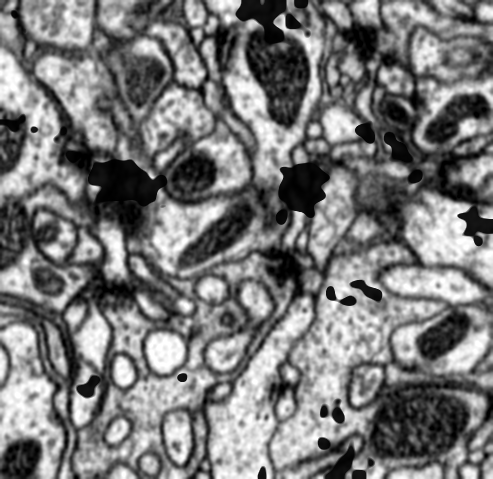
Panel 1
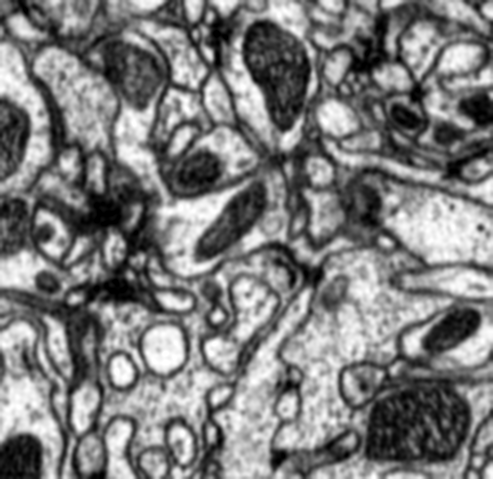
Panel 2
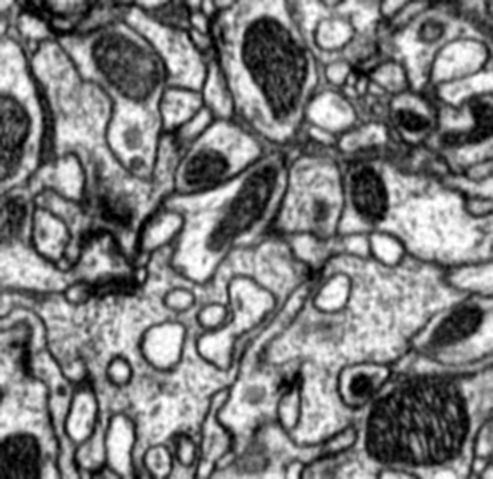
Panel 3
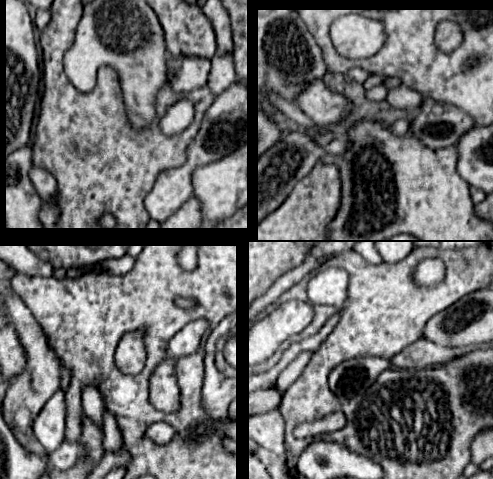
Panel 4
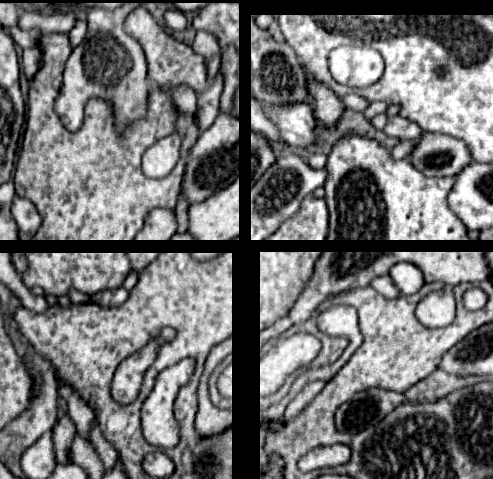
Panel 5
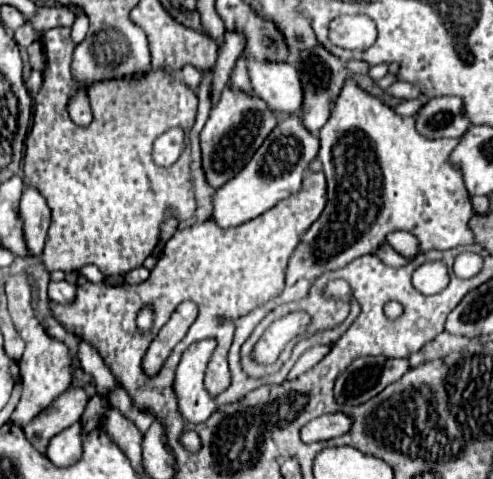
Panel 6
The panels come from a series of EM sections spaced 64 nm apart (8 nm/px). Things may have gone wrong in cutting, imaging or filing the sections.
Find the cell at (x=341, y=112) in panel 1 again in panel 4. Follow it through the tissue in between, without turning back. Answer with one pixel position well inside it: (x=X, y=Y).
(x=325, y=107)

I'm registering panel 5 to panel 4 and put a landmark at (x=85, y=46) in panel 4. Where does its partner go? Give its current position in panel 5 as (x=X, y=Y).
(x=71, y=84)

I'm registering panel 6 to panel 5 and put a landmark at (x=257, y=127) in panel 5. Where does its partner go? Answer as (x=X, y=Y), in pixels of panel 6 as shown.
(x=252, y=99)

